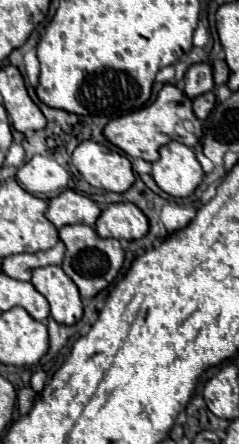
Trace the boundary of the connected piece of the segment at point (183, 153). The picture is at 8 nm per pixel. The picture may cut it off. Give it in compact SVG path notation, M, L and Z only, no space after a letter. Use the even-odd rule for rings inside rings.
M169 142L161 148L161 158L153 162L151 176L163 192L171 196L191 196L205 172L189 146Z

